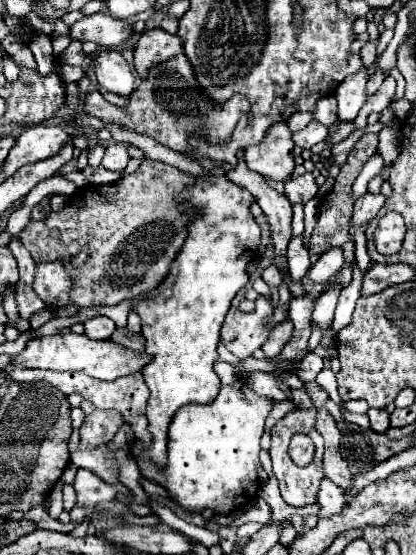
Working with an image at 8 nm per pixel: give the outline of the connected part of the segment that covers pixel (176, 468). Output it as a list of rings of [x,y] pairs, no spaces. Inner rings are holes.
[[[239,378],[229,386],[221,386],[213,404],[179,408],[169,426],[167,468],[155,472],[149,460],[141,460],[139,468],[143,476],[165,486],[185,510],[201,512],[203,508],[211,508],[215,514],[231,514],[251,506],[259,492],[259,440],[271,406],[269,396],[259,396]]]

